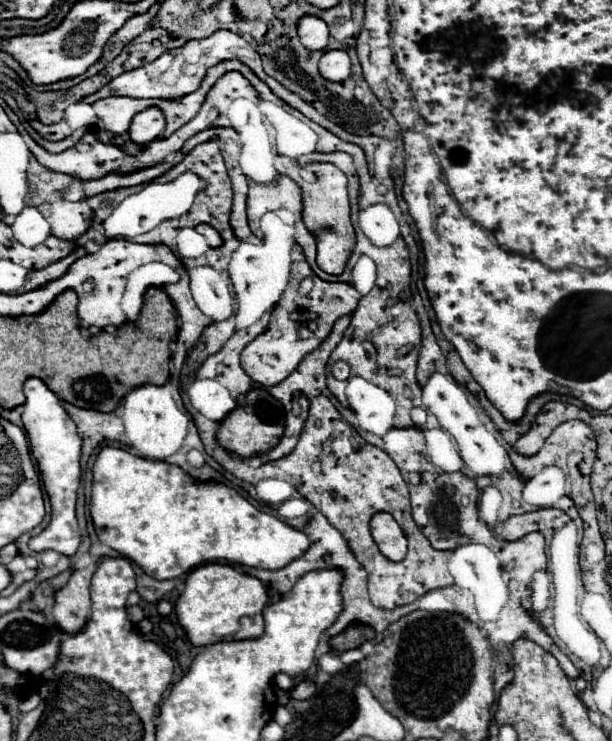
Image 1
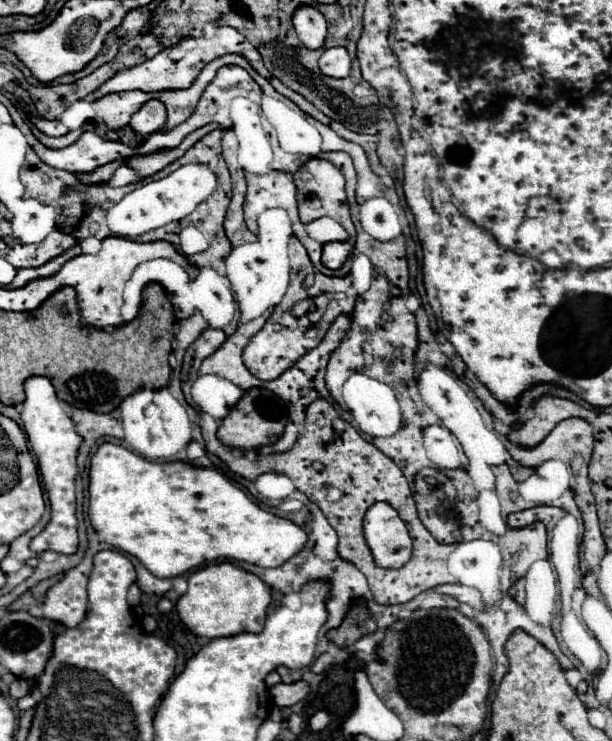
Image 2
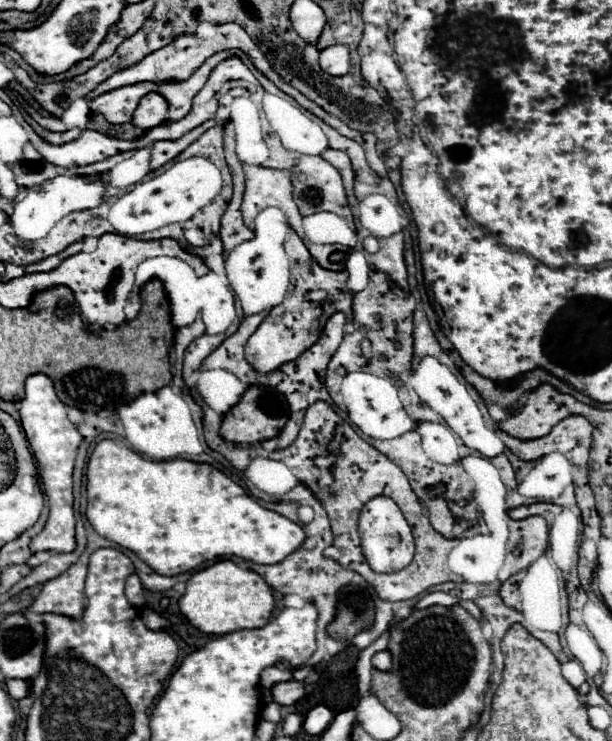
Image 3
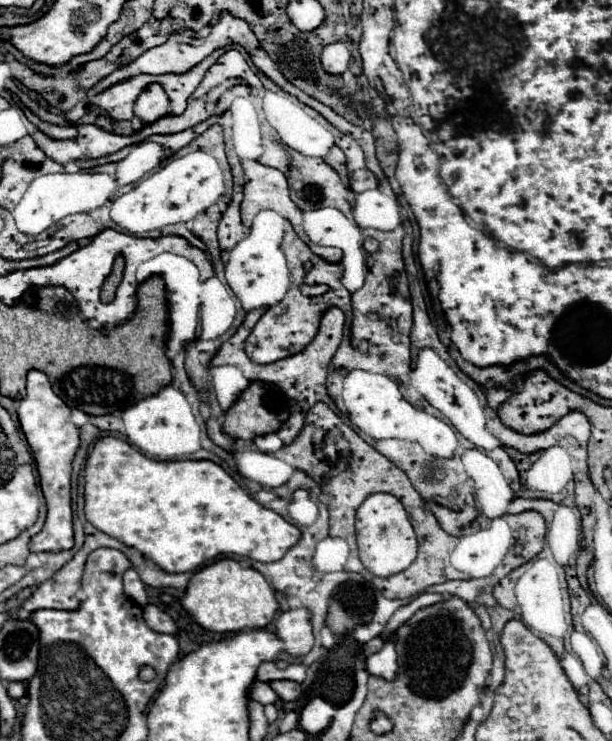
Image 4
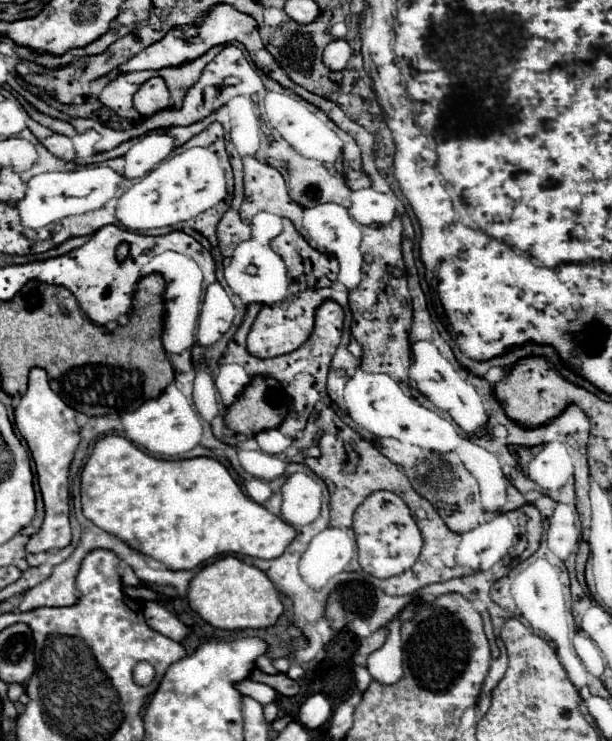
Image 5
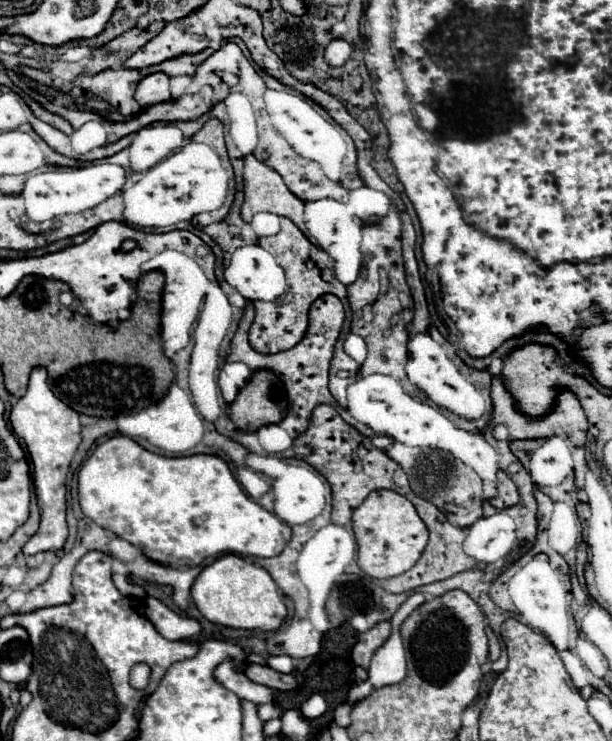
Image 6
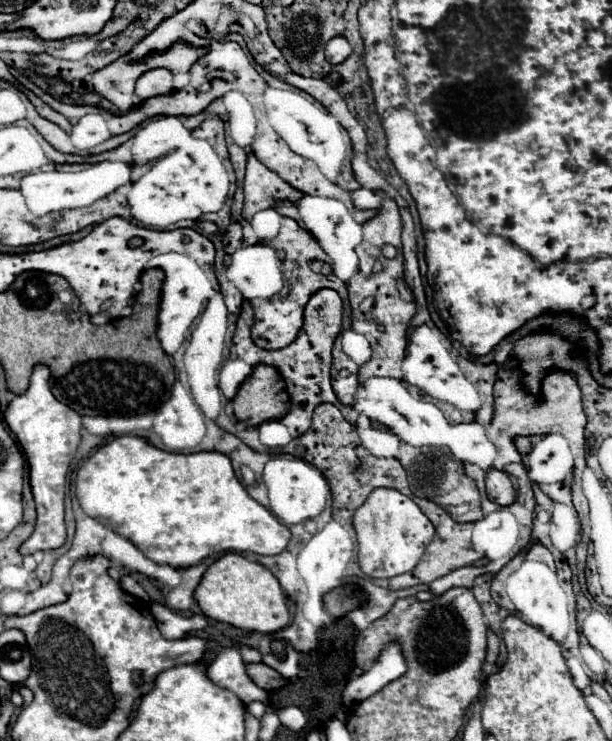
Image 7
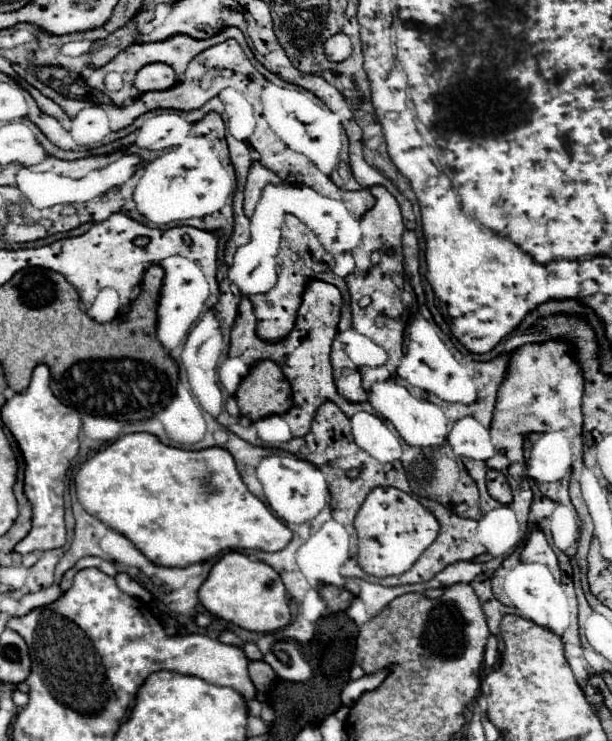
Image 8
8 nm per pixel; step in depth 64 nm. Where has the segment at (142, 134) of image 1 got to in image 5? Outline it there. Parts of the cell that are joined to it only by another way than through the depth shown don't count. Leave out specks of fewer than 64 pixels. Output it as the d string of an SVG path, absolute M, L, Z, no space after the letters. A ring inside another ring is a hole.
M160 76L146 80L146 84L142 84L142 88L134 94L134 106L142 116L152 116L158 110L170 108L172 100L166 82Z

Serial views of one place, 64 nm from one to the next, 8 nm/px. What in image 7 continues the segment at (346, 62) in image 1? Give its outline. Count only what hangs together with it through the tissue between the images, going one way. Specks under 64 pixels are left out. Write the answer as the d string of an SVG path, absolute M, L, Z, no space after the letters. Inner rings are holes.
M336 36L334 40L330 40L326 44L326 60L330 64L344 62L350 56L350 52L352 52L352 48L350 48L350 44L348 44L348 40L344 36Z

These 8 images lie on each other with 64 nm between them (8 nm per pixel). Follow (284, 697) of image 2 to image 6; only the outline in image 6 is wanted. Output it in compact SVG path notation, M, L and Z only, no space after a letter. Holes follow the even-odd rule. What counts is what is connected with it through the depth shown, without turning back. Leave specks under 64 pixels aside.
M246 664L244 674L262 686L274 688L274 690L294 690L296 688L296 678L292 674L280 674L268 666L260 666L260 664Z

